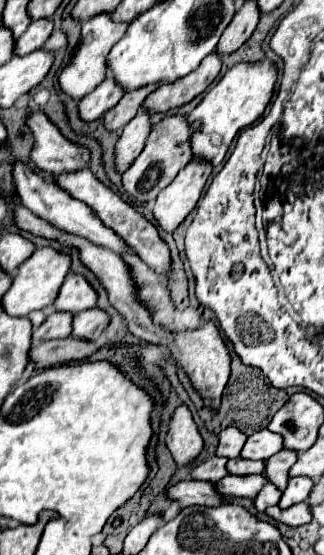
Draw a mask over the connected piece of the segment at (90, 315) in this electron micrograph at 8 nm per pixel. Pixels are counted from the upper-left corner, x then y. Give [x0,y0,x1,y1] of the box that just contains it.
[72,306,110,340]

